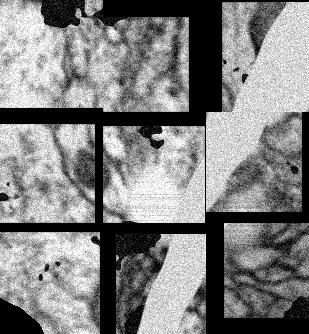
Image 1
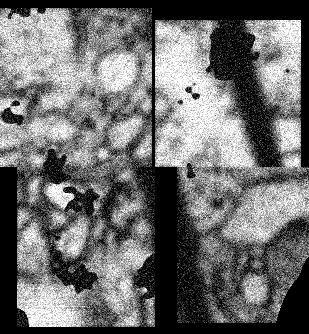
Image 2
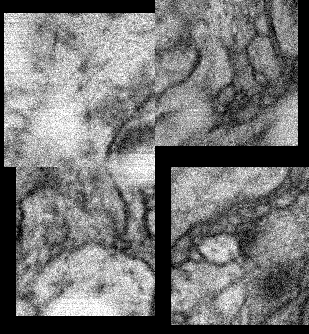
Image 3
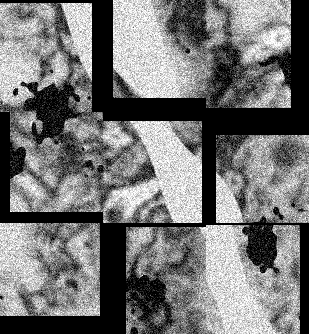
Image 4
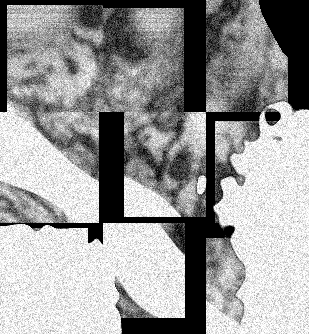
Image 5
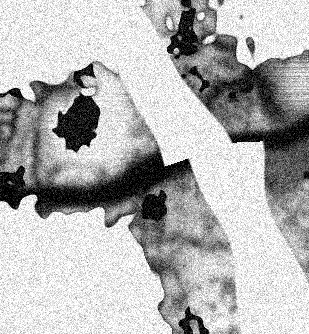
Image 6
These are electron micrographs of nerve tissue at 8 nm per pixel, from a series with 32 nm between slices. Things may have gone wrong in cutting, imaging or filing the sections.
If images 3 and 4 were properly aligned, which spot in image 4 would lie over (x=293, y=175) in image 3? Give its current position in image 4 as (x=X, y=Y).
(x=225, y=163)

